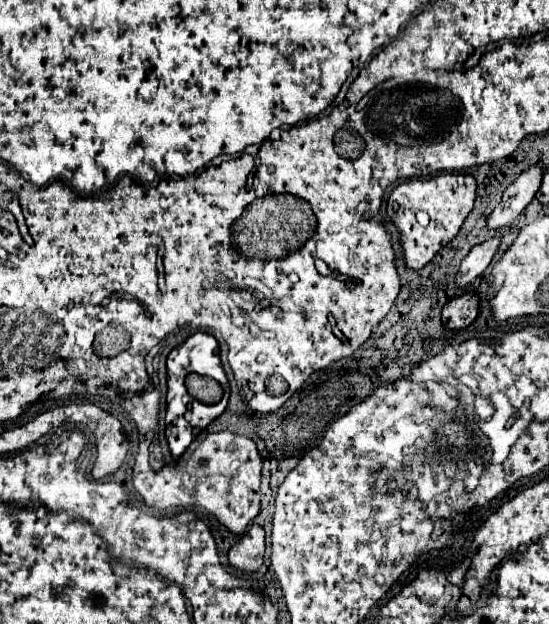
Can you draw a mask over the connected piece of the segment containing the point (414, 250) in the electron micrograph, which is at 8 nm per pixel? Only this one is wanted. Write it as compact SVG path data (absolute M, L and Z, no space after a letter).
M442 174L428 180L410 180L392 190L386 210L402 234L402 248L408 268L424 268L438 254L438 250L458 234L462 222L474 208L474 198L476 180L470 174Z

